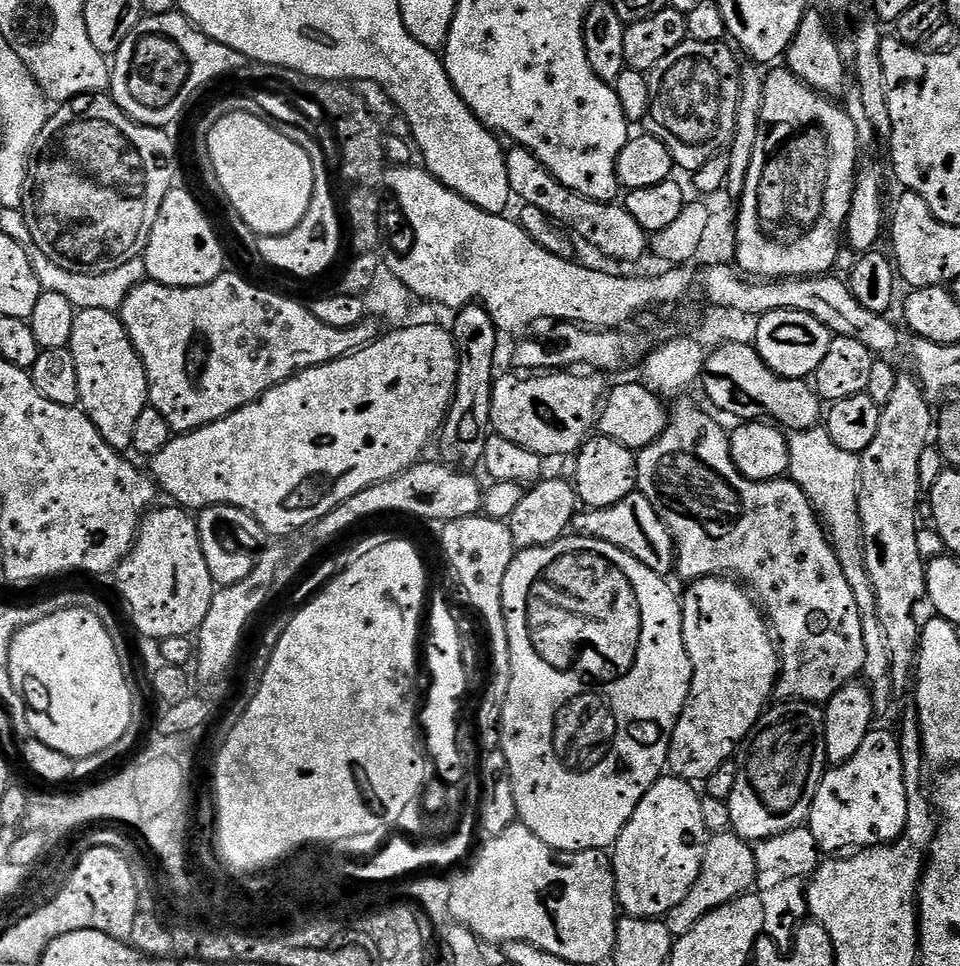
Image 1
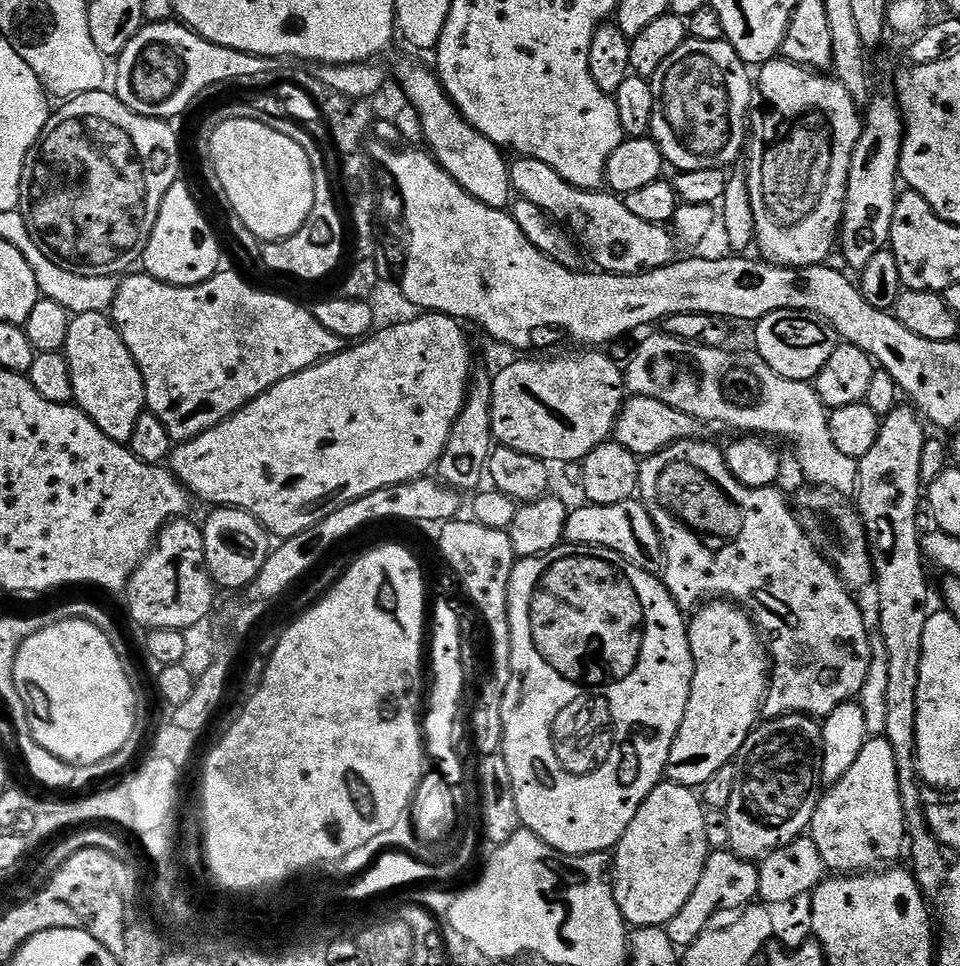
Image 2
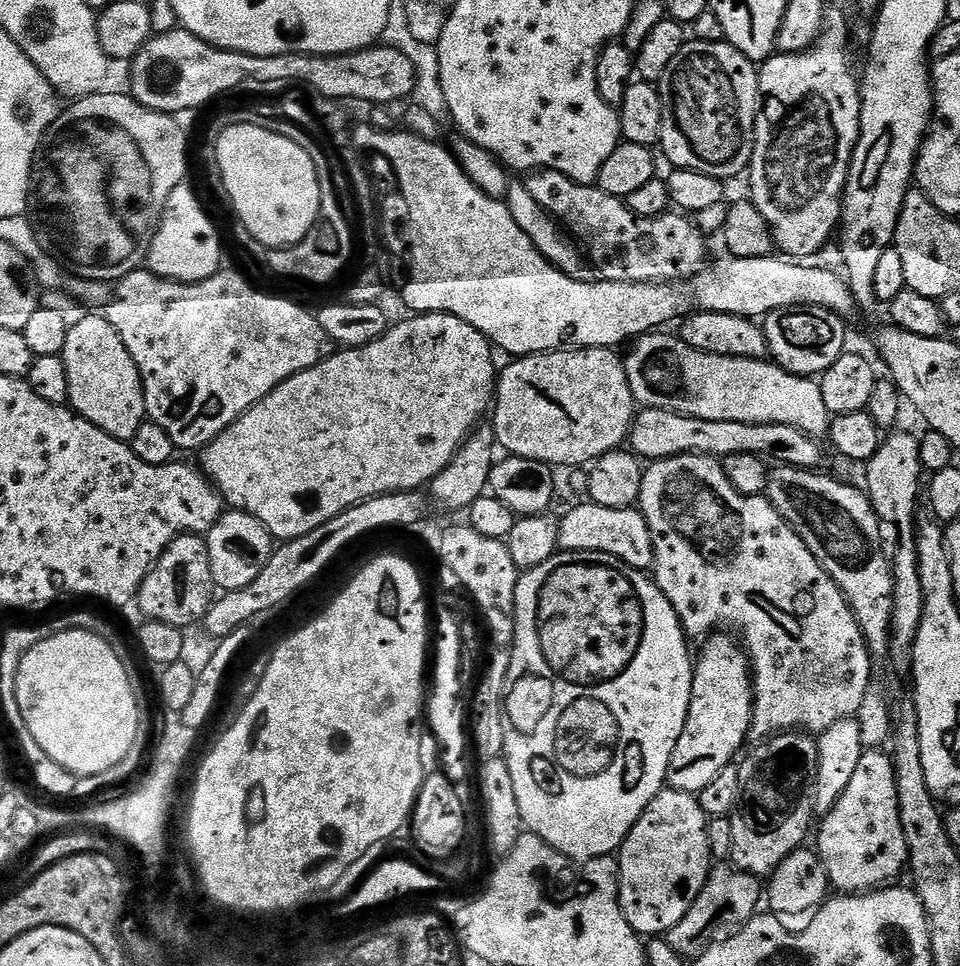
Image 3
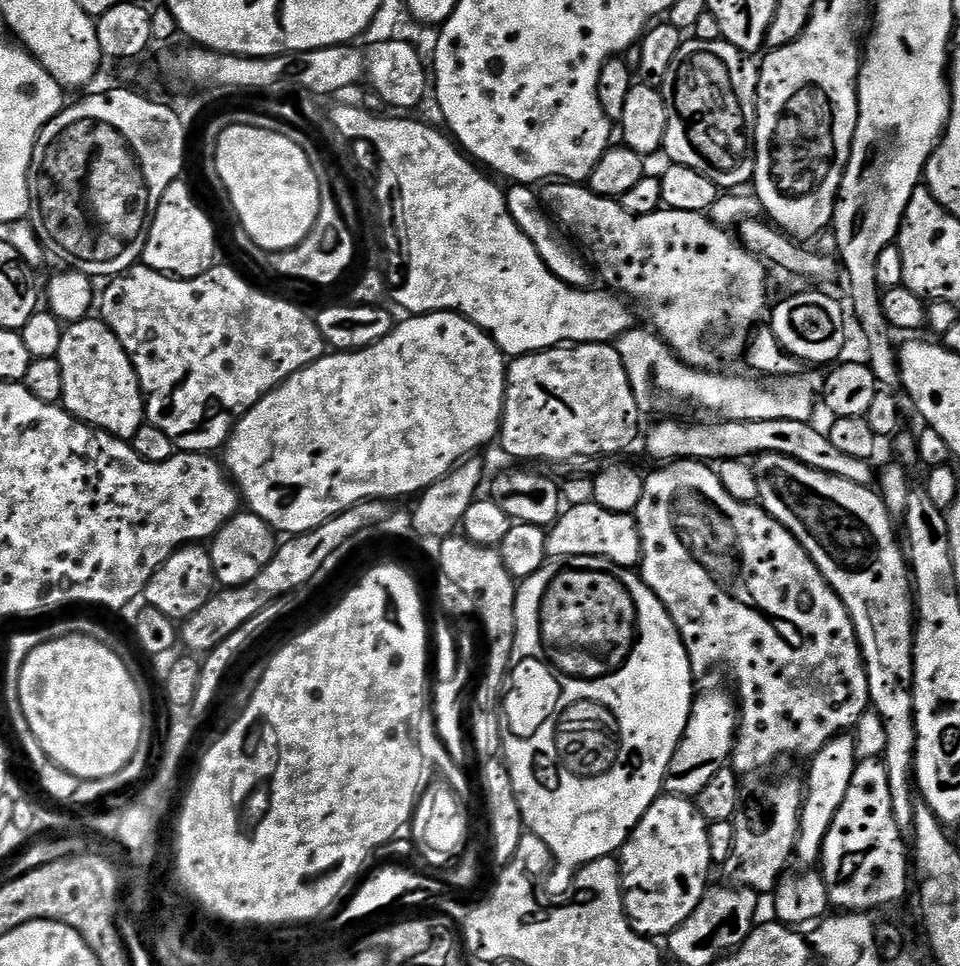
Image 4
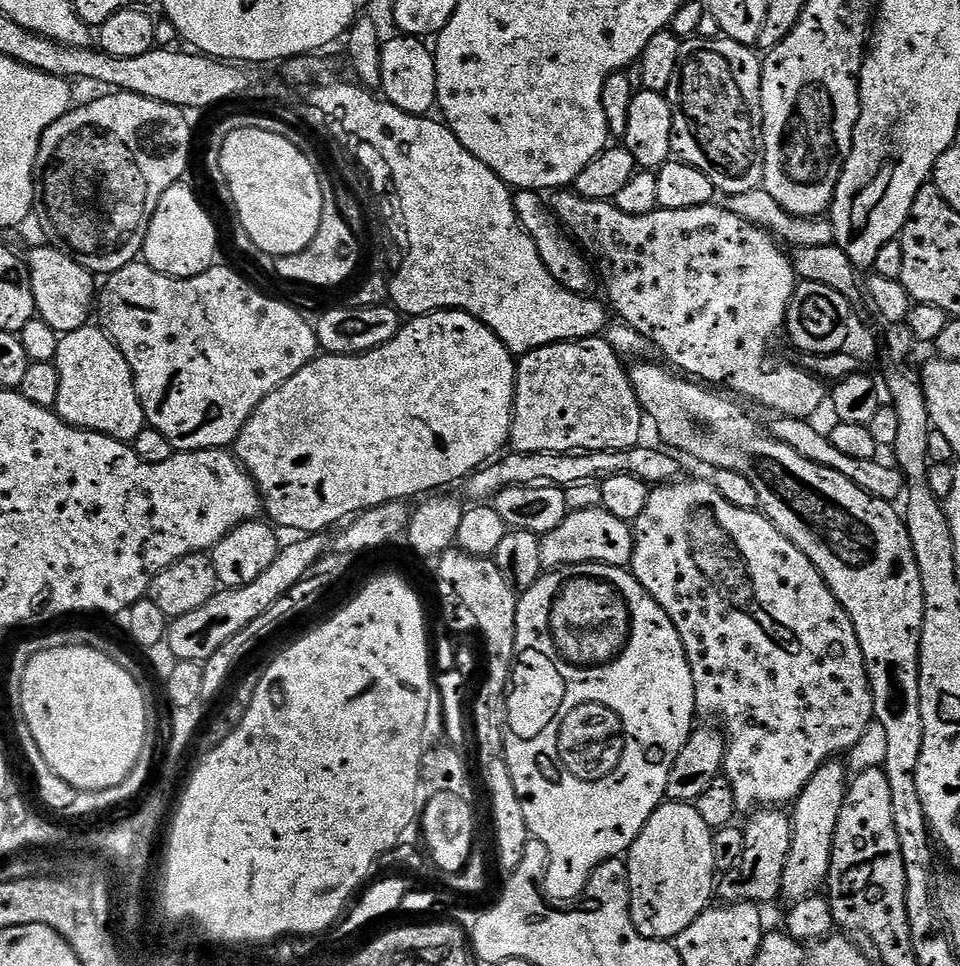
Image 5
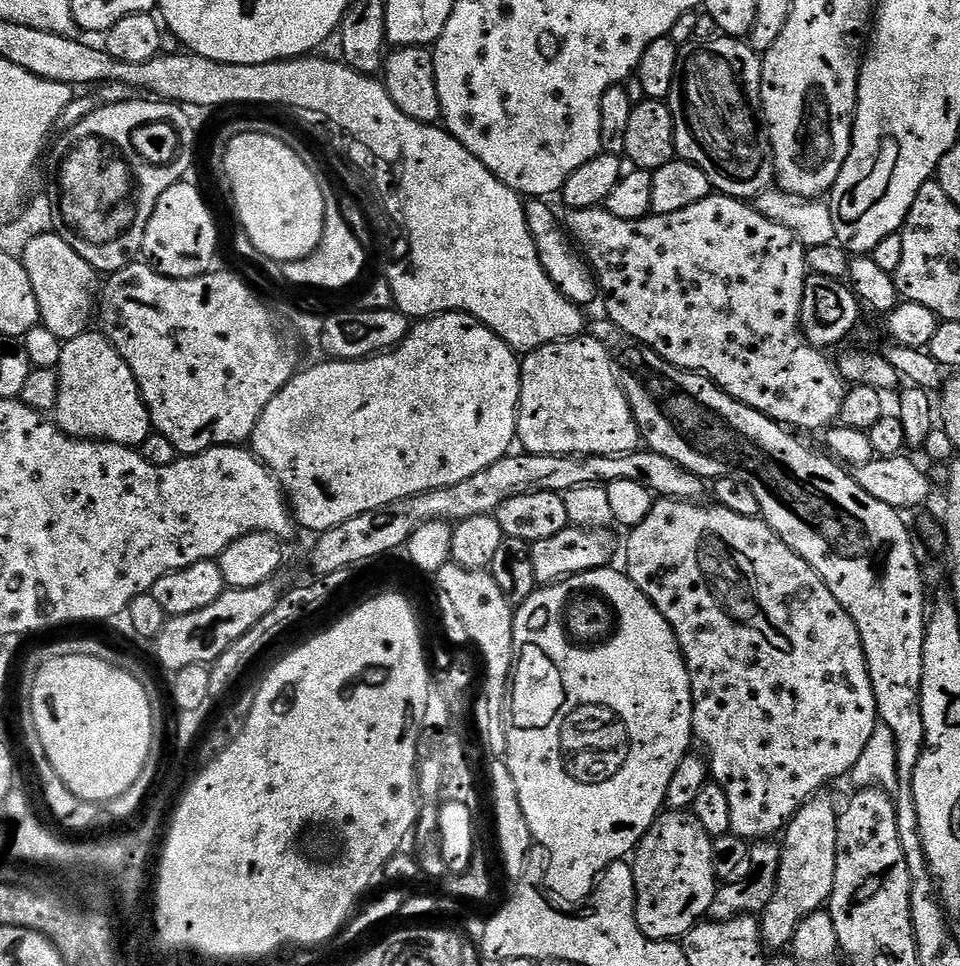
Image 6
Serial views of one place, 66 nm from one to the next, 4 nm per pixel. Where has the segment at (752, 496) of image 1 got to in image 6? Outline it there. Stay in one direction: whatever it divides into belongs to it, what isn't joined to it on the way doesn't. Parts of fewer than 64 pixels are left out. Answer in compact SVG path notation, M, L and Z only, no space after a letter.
M657 499L650 514L646 516L646 522L627 533L626 575L664 615L674 630L676 641L680 643L680 653L684 656L692 687L692 731L695 739L704 743L703 751L706 753L711 779L722 786L722 790L726 790L726 798L730 798L732 832L749 842L764 842L779 837L800 808L821 790L827 789L824 787L831 780L836 780L839 776L847 777L851 773L854 762L858 762L862 750L866 750L866 742L870 742L870 734L874 734L878 723L874 690L870 686L866 654L862 650L858 630L850 614L842 610L838 598L830 594L823 578L794 550L790 550L790 546L786 546L786 542L782 542L782 538L778 538L776 531L764 523L763 519L746 518L742 514L734 514L734 510L704 503Z

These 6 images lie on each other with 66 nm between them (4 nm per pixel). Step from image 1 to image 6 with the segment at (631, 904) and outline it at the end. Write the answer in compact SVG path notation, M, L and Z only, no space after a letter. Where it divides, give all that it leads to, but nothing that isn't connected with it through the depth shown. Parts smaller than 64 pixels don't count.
M668 810L657 816L652 829L636 849L632 864L636 879L636 917L642 934L646 934L649 940L679 941L711 913L718 887L715 857L713 837L708 835L695 816L684 810Z

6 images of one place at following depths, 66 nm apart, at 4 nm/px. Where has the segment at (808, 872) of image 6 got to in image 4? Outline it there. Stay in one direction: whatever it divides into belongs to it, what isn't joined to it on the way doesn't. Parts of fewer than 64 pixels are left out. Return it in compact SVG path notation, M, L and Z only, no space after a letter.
M848 734L835 736L825 748L818 750L816 755L811 757L809 764L812 765L808 768L808 776L806 775L804 805L800 811L800 833L796 839L794 853L795 859L804 863L801 865L812 866L819 861L826 834L830 830L830 822L834 822L834 814L838 814L838 806L842 806L846 790L850 790L850 778L854 778L857 763L856 742Z

